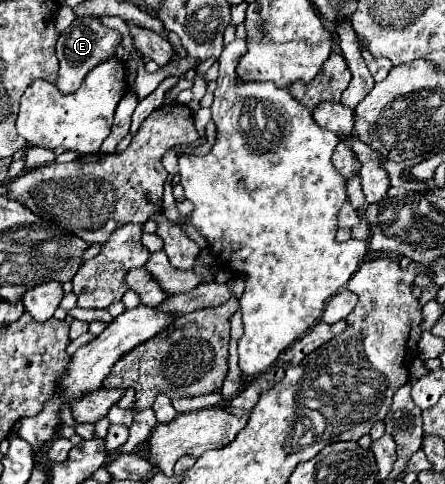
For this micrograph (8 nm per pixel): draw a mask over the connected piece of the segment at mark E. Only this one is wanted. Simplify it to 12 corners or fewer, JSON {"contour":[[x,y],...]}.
{"contour":[[79,16],[57,40],[57,88],[75,92],[115,58],[117,30]]}

